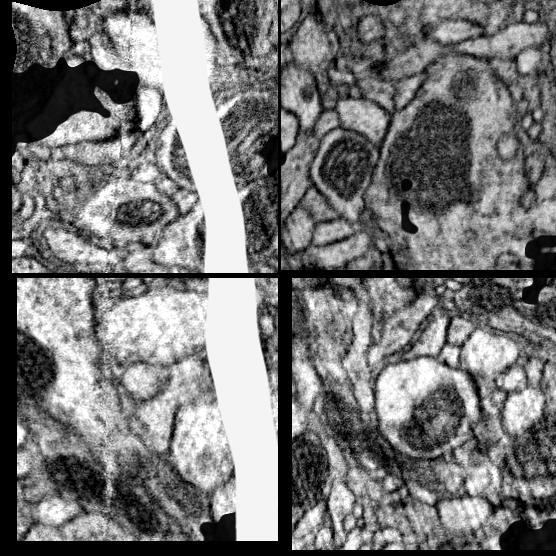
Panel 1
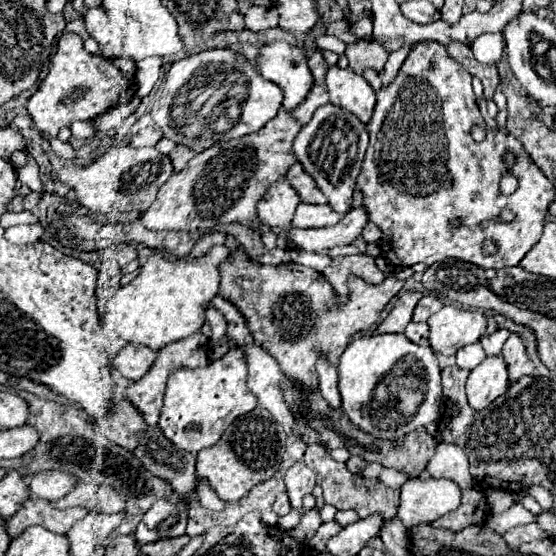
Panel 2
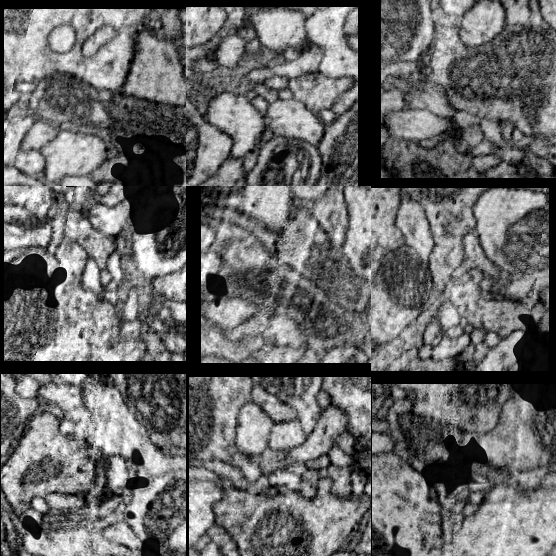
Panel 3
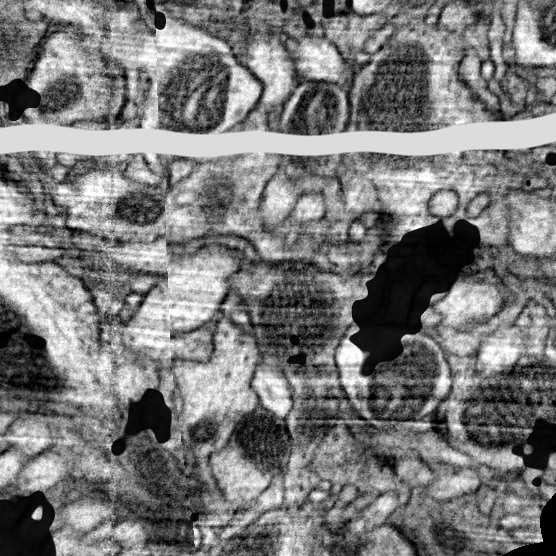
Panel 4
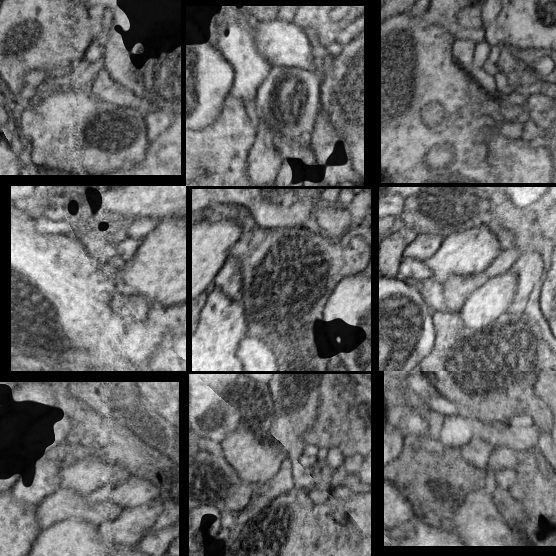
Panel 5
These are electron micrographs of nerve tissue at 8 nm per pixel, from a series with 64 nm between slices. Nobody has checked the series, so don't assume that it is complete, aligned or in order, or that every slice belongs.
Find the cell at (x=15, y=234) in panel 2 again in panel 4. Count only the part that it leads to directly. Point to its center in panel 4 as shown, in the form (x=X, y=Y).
(x=28, y=254)

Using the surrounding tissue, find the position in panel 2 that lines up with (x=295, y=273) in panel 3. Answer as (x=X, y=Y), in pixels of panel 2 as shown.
(x=116, y=442)

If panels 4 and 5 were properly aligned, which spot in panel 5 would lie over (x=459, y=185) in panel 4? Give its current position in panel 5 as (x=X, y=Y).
(x=455, y=137)

